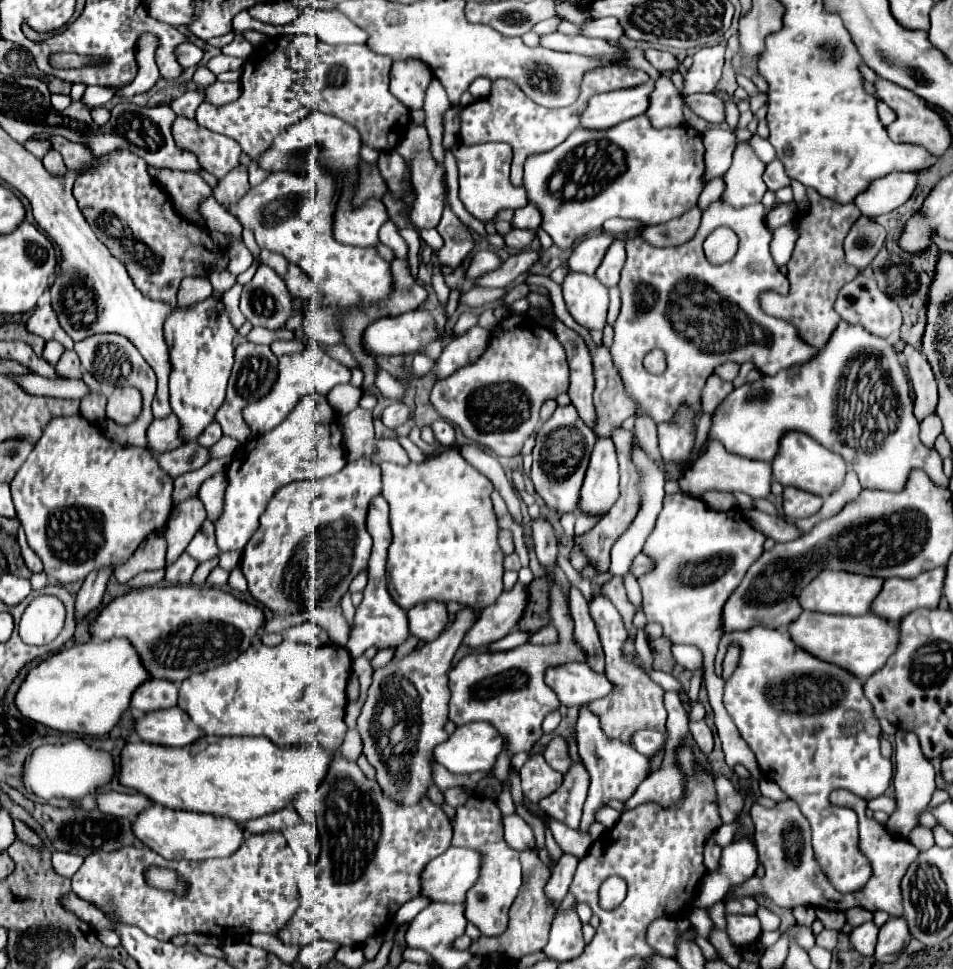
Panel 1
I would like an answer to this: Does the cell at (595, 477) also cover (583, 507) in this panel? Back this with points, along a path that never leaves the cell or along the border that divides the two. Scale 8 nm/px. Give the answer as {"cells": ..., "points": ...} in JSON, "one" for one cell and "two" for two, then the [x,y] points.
{"cells":"one","points":[[588,492]]}

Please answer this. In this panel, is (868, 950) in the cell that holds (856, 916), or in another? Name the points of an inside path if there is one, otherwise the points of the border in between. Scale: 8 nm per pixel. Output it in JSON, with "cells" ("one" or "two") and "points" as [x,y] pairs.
{"cells":"two","points":[[853,927],[858,927],[861,926],[863,923],[873,921]]}

